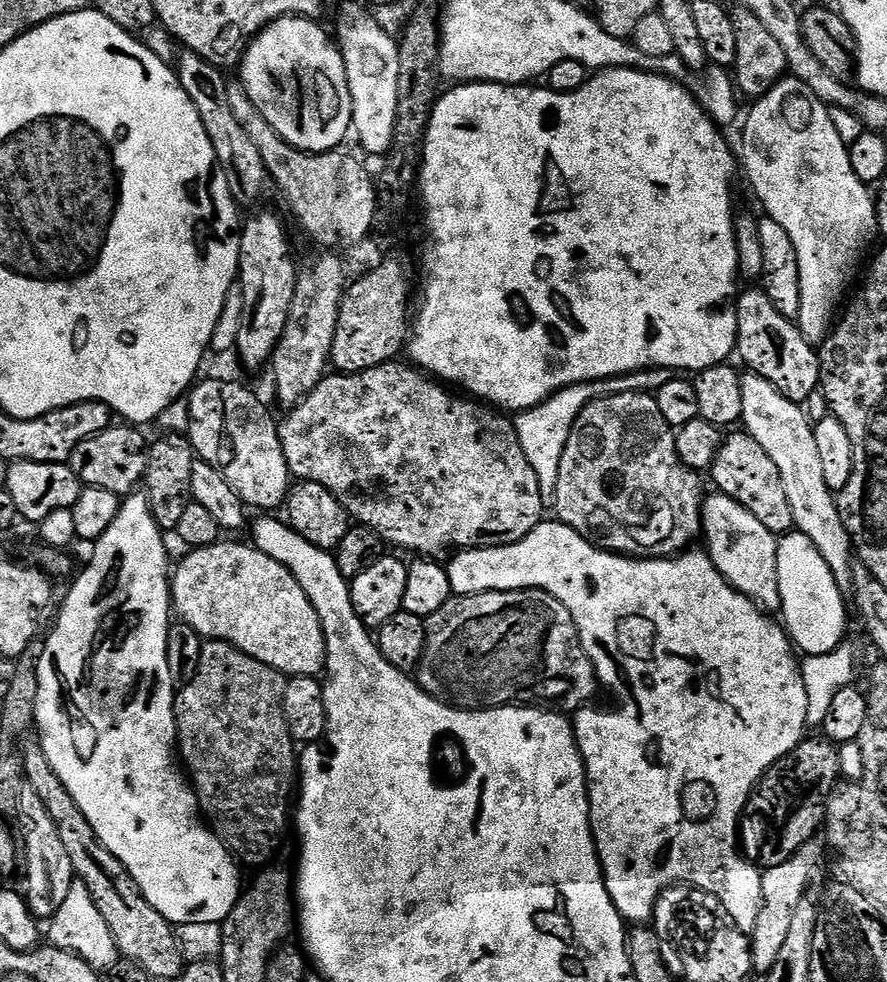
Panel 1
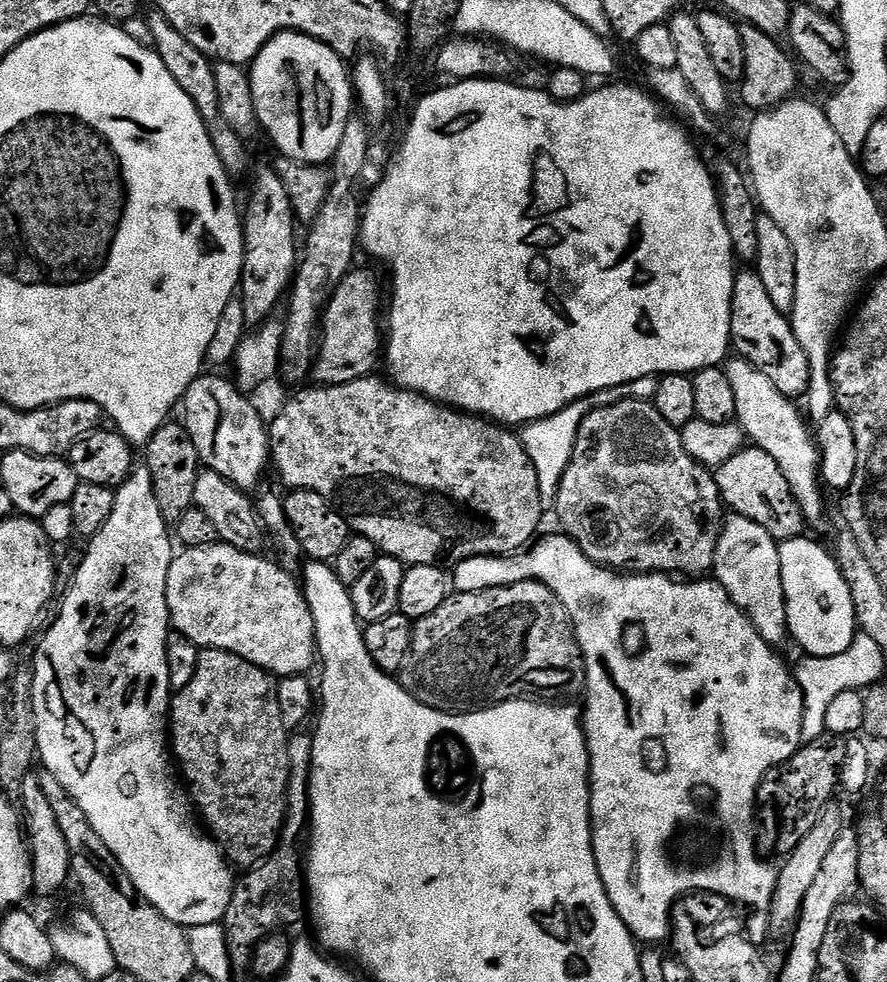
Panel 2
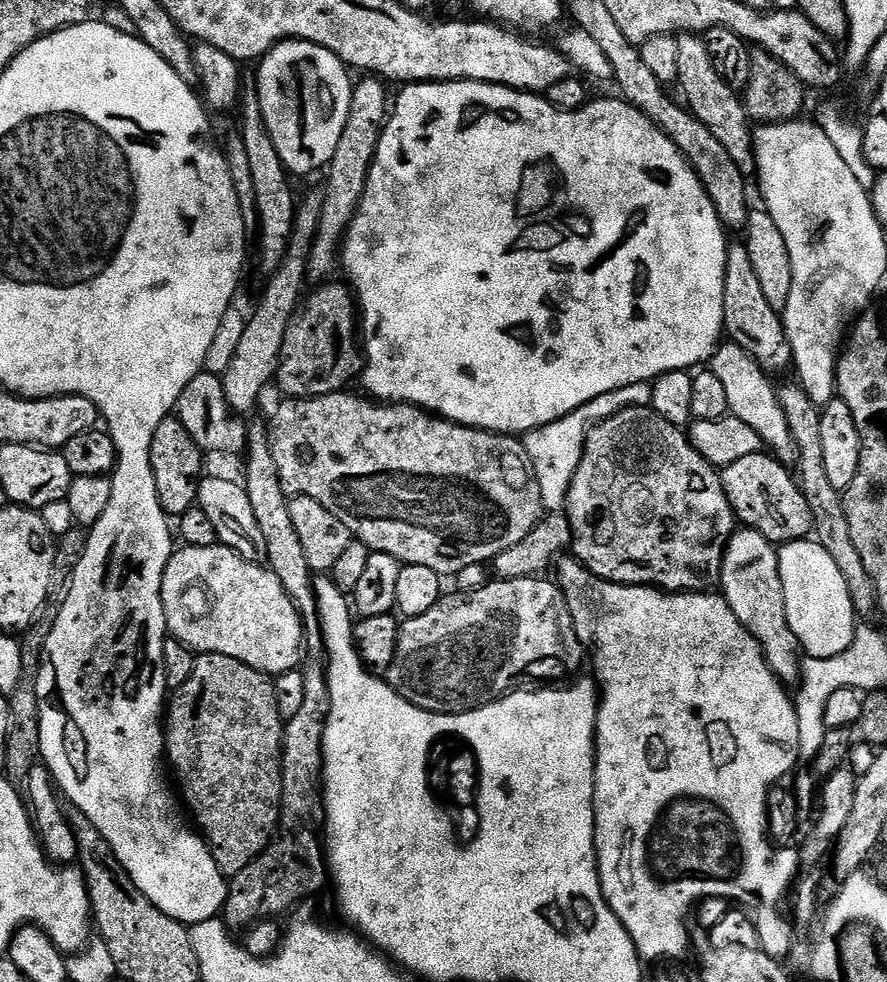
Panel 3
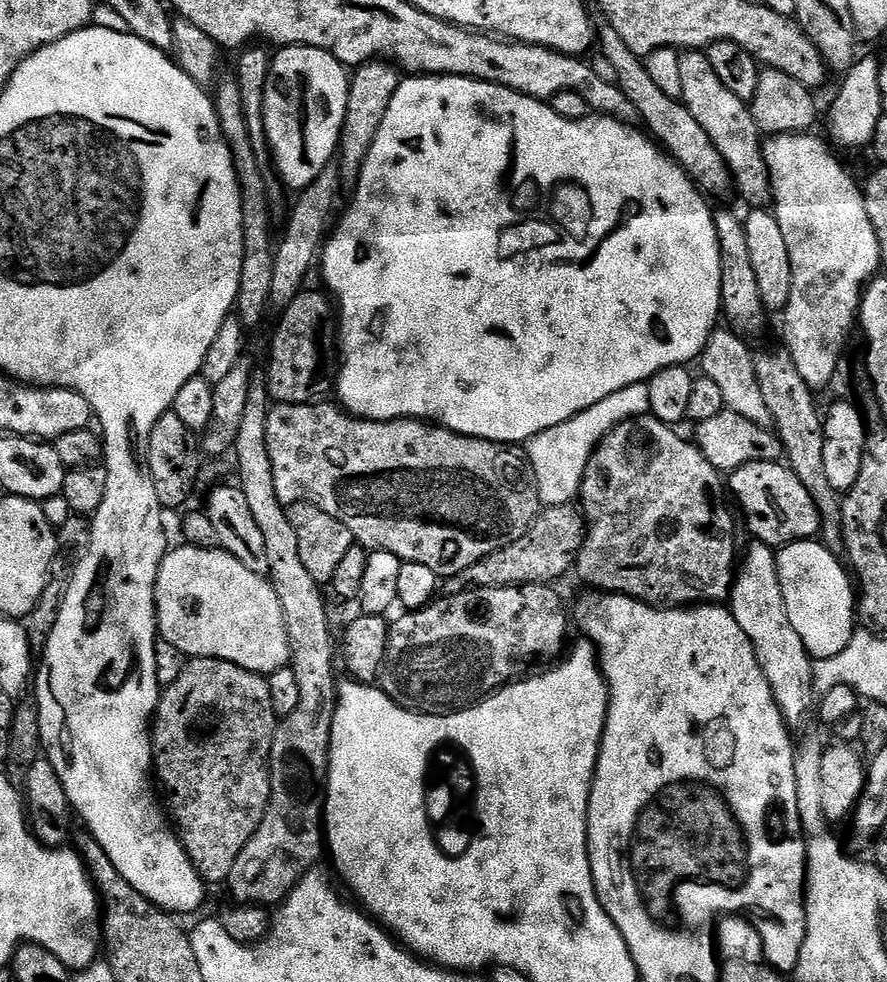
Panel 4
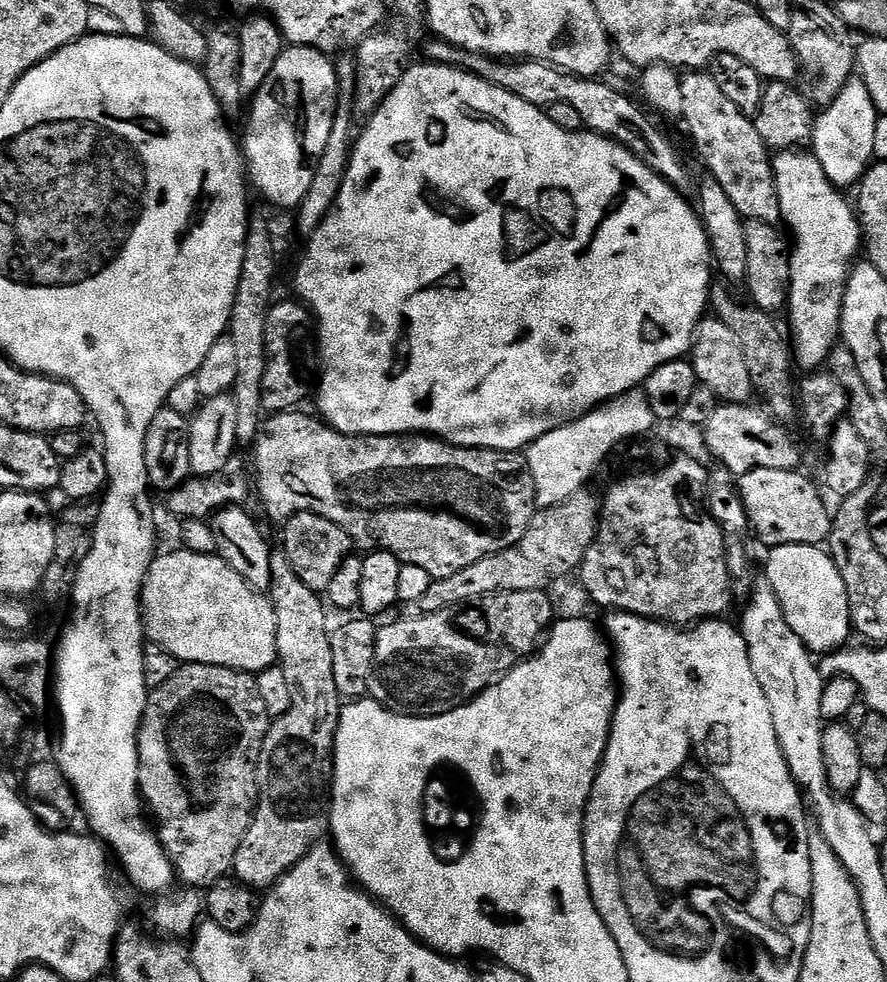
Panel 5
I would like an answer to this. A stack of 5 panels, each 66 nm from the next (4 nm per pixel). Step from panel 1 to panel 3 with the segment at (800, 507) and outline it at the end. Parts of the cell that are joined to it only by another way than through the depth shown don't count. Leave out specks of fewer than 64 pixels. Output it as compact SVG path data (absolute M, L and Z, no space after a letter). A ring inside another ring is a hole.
M731 342L721 343L712 355L710 361L710 371L722 382L723 388L726 389L726 402L728 411L733 416L737 416L758 438L764 440L764 448L771 455L775 456L781 464L792 466L796 463L796 443L790 432L790 422L786 420L786 414L780 405L780 398L777 389L772 389L769 373L765 372L757 360L742 346Z

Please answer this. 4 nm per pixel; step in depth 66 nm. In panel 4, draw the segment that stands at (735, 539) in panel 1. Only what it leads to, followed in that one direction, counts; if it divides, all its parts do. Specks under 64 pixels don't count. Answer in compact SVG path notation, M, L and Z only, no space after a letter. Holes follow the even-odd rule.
M752 542L748 548L748 553L743 553L738 567L734 572L732 581L732 590L730 593L730 611L732 617L742 626L742 631L746 633L746 638L754 646L754 654L760 663L762 674L766 676L766 682L770 682L770 690L780 707L780 713L783 714L785 722L789 726L796 726L804 720L804 715L808 712L808 707L813 707L814 689L812 686L812 666L813 657L808 655L806 646L802 638L798 638L798 630L794 630L790 623L790 614L786 614L786 602L782 598L782 586L778 578L778 566L776 565L777 553L769 545L759 542Z

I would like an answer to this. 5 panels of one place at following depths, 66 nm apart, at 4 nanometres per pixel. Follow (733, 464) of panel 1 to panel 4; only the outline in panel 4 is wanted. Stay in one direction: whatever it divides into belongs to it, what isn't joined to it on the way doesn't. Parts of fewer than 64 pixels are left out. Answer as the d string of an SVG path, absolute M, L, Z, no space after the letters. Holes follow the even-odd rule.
M750 462L742 466L737 472L731 473L732 492L748 519L748 528L753 532L759 543L771 546L779 550L785 544L794 544L798 540L811 540L820 531L820 515L814 506L814 498L806 494L806 486L798 482L798 478L792 473L792 469L784 462Z

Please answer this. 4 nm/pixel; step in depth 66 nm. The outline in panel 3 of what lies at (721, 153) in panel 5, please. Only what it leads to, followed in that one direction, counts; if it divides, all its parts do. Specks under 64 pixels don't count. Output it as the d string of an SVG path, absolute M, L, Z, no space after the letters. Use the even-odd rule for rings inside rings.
M680 34L676 36L678 42L678 78L676 84L684 91L683 103L722 142L726 154L734 158L737 166L745 174L755 173L756 155L752 152L752 137L754 135L753 121L748 119L748 112L744 108L743 99L737 89L726 86L718 70L714 70L714 61L710 59L710 50L706 50L703 39L696 34Z

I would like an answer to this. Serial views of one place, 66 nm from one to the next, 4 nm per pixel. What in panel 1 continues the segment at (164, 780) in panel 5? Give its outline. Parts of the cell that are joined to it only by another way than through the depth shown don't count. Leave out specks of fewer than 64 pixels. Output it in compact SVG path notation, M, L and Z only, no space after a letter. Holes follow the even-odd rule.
M205 639L202 646L202 658L198 658L198 674L190 678L190 682L183 685L176 694L176 734L178 737L178 756L190 777L191 783L196 789L196 796L200 800L200 811L206 817L209 828L215 832L216 837L228 847L229 852L237 857L244 856L248 864L263 865L268 855L280 844L280 839L284 836L284 815L289 815L288 791L293 791L298 780L298 748L294 743L290 730L286 726L284 717L284 695L288 680L284 673L250 658L242 650L238 650L236 645L228 644L224 640Z

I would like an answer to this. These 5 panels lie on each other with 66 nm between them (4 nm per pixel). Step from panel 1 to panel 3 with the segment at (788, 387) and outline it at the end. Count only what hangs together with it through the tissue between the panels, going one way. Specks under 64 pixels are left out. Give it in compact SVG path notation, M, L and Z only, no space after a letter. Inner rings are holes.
M729 243L728 257L726 258L726 282L724 283L724 330L731 343L742 346L746 354L750 354L758 361L760 367L769 374L784 372L793 367L790 342L786 338L786 330L781 313L770 302L766 302L766 294L758 282L758 274L750 262L747 243Z

